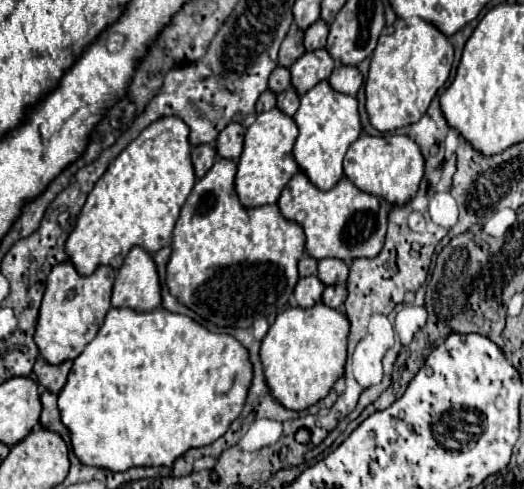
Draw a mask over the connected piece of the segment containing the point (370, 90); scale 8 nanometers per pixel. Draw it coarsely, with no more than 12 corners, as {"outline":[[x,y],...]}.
{"outline":[[423,19],[379,37],[365,83],[373,129],[417,123],[453,47]]}

